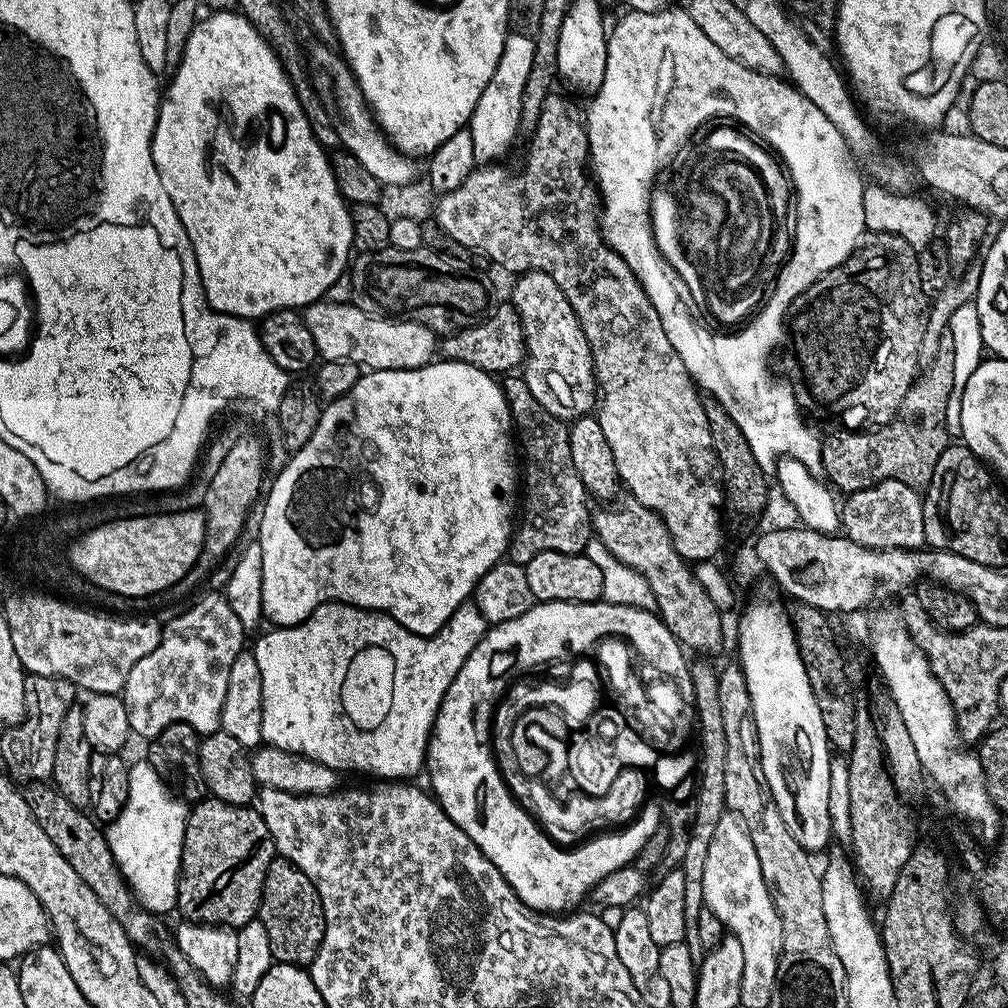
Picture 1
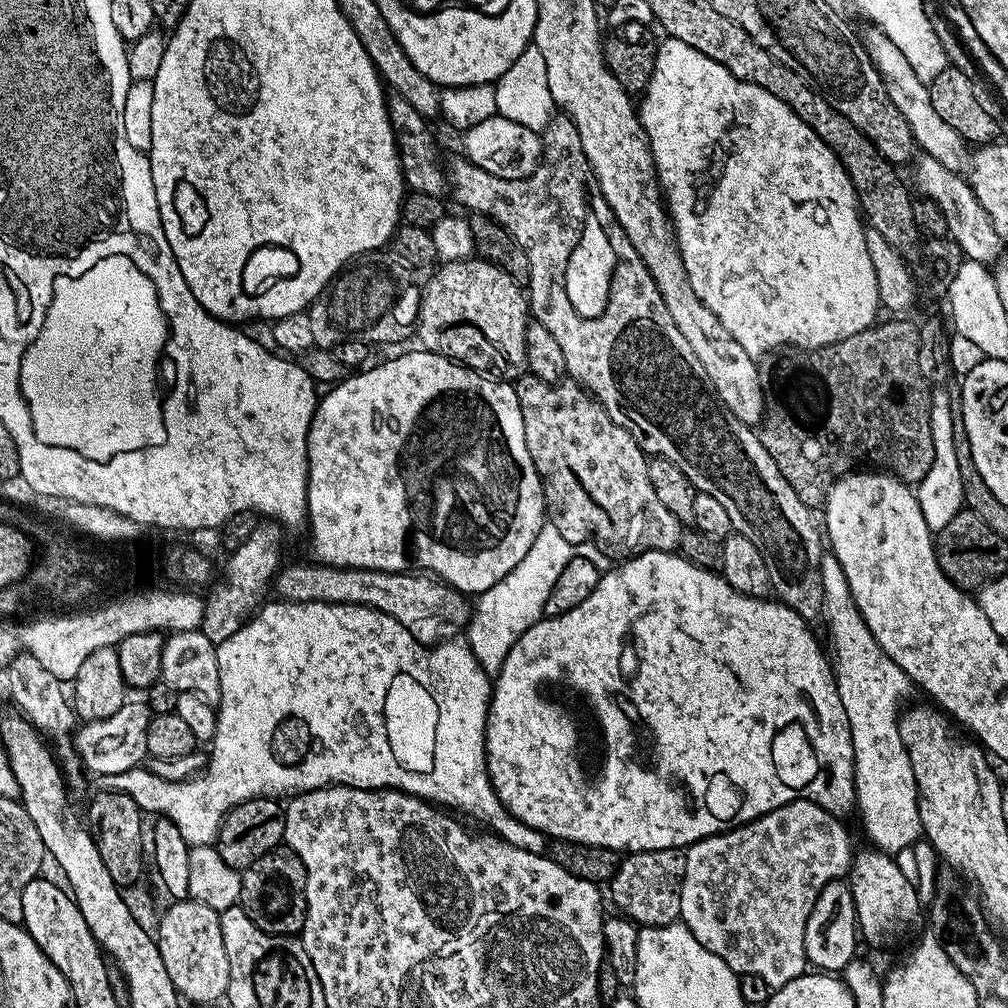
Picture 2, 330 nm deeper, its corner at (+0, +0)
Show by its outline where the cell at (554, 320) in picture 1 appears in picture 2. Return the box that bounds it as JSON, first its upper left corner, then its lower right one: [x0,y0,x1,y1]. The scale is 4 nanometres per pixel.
[414,258,530,382]

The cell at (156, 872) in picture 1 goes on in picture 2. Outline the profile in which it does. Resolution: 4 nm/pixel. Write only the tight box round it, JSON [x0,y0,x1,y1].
[106,602,546,853]

